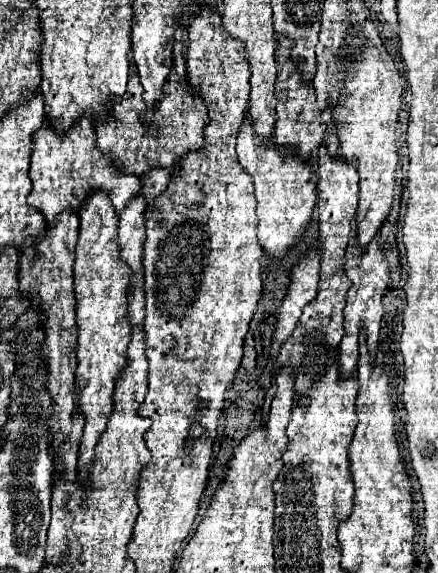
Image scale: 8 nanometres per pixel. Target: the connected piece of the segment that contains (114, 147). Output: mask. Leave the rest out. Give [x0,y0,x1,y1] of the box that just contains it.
[95,71,209,179]

